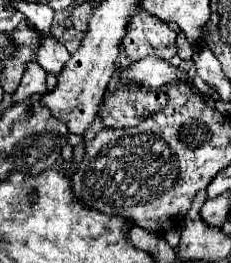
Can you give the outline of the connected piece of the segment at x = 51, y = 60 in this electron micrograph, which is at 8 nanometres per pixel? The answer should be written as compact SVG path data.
M27 21L31 25L31 29L35 29L35 33L39 33L39 49L35 51L35 57L39 61L39 65L53 75L59 75L65 61L69 59L69 51L65 49L65 45L59 43L59 39L41 33L31 21Z

